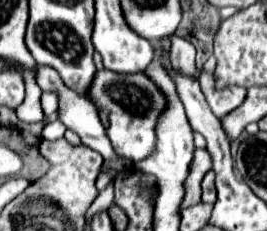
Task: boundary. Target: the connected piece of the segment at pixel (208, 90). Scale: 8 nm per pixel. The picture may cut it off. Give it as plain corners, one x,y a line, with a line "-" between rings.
199,70
199,80
201,80
201,90
217,118
223,118
235,108
239,108
247,96
247,88
241,88
241,86
217,88
213,72
207,72
207,70

